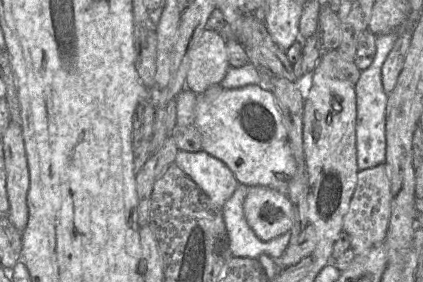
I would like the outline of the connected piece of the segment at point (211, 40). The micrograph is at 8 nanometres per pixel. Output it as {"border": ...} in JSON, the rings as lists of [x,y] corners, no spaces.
{"border":[[[205,29],[190,50],[186,74],[186,88],[196,95],[203,94],[208,88],[219,85],[230,68],[226,53],[226,38],[220,32]]]}

